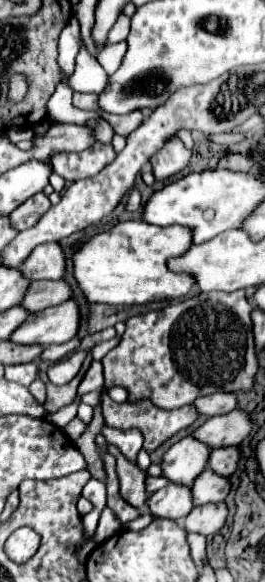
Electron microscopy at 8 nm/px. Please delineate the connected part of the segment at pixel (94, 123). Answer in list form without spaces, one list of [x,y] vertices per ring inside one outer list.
[[[102,117],[88,121],[85,126],[93,127],[93,129],[95,129],[95,139],[97,142],[111,143],[114,131],[111,131],[111,126],[109,123],[105,123],[105,120]]]

